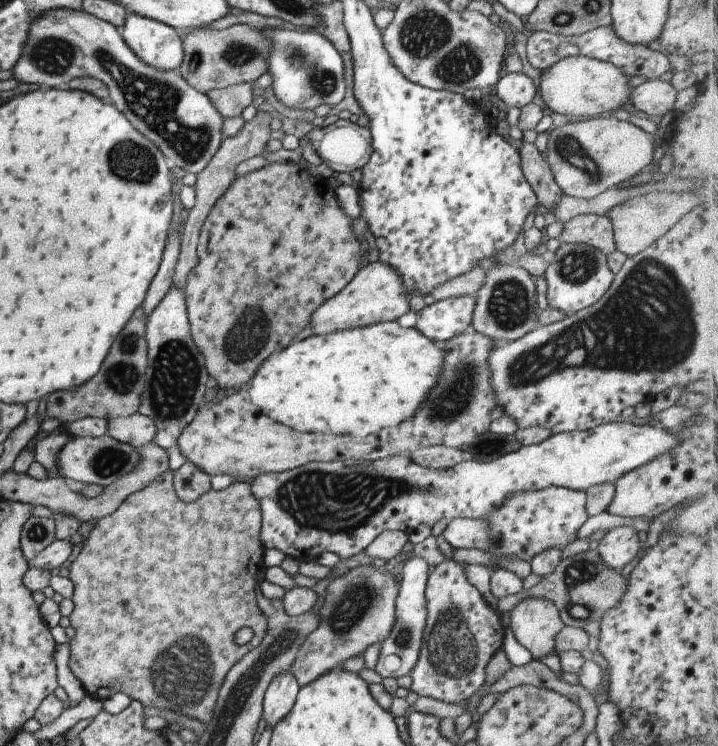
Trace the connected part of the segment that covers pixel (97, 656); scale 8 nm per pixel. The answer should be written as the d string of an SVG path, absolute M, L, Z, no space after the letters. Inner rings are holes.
M170 470L162 474L159 479L153 480L141 491L136 491L125 498L118 510L99 518L77 559L69 567L69 579L73 582L71 599L74 608L68 617L76 633L69 638L71 651L68 666L72 674L82 684L85 694L103 701L115 694L122 693L129 696L132 701L141 702L144 707L156 706L156 708L172 710L176 714L186 714L190 718L196 718L198 722L207 724L212 718L219 697L219 688L228 671L232 670L232 665L236 661L255 649L267 633L267 618L261 611L254 593L256 583L254 576L264 563L264 546L259 537L261 522L262 515L258 502L256 502L255 496L252 496L248 482L232 481L224 489L214 490L211 488L199 499L187 503L180 500L175 493L173 471ZM243 626L248 626L248 630L253 630L254 636L247 644L238 645L234 641L234 635Z

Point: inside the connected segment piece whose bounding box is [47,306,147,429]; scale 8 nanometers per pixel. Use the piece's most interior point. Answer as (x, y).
(115, 390)

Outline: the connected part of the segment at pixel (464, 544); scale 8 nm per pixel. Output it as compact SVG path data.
M485 518L451 519L442 534L454 550L457 548L485 550L489 545L488 531L489 523Z

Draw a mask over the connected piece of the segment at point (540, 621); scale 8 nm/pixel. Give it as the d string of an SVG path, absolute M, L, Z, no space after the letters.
M546 599L519 601L511 610L510 630L514 638L531 652L533 660L555 648L556 635L565 627L559 610Z

